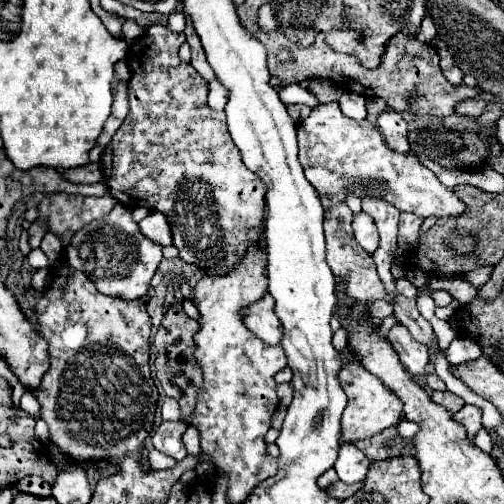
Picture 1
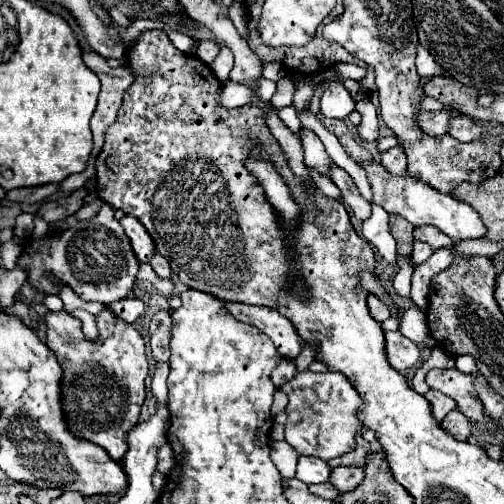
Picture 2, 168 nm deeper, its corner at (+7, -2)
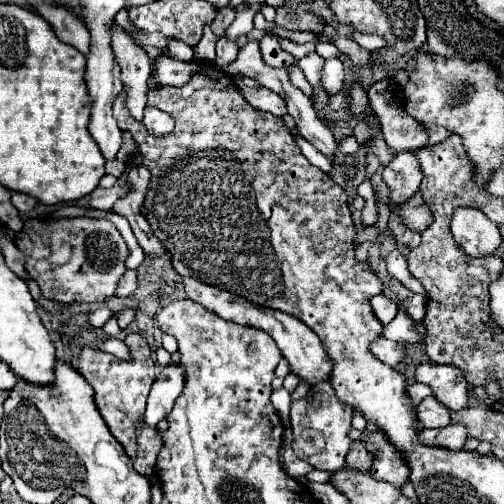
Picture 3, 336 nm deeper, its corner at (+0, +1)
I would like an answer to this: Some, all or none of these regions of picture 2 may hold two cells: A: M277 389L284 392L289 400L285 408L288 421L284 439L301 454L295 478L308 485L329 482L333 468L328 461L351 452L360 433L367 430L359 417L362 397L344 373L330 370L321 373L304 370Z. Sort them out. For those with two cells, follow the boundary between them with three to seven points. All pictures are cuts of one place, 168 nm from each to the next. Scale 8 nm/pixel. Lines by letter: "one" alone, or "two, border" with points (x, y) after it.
A: two, border (301, 455), (315, 455), (327, 461)

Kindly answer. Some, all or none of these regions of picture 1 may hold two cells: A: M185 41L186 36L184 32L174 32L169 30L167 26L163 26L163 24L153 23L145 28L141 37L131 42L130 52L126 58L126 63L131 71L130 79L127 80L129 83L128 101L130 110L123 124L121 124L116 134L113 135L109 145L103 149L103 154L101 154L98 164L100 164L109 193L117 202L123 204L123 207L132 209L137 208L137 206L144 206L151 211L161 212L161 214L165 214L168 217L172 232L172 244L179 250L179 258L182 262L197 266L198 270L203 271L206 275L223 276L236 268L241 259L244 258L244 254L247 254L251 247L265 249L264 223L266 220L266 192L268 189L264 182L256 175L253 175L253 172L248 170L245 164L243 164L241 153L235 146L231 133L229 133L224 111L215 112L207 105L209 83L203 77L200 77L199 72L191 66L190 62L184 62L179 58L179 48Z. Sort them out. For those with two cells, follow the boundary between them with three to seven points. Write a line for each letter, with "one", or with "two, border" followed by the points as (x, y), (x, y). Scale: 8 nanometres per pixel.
A: one

